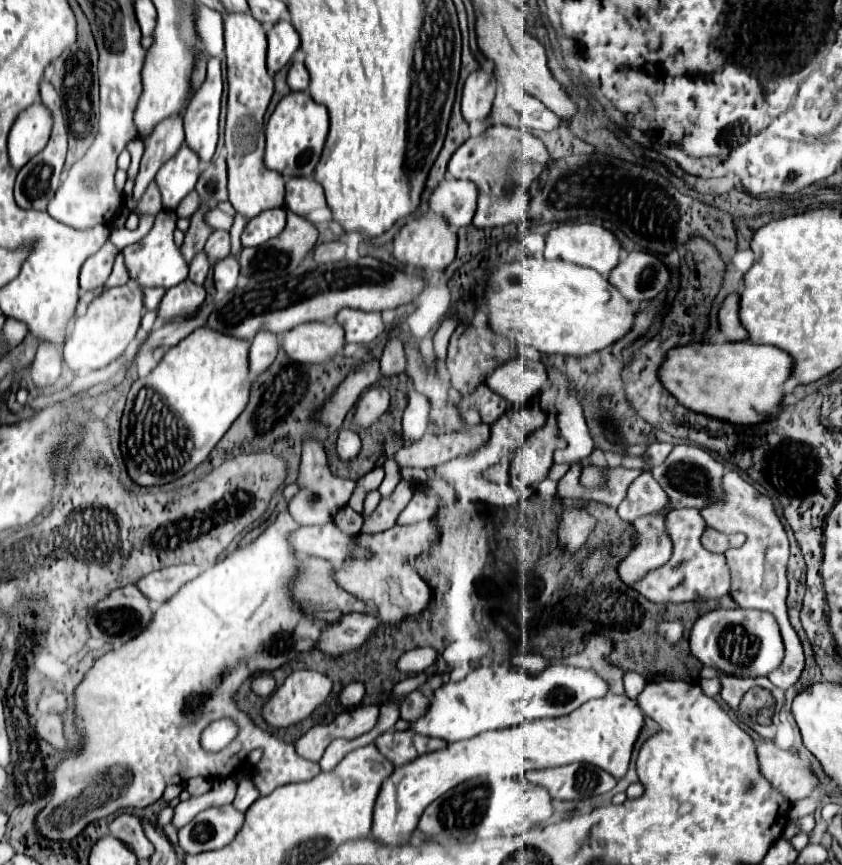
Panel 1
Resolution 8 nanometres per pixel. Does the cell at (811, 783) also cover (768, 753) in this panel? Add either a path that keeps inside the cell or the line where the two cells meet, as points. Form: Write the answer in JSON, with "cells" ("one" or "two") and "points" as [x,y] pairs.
{"cells":"one","points":[[789,771]]}

